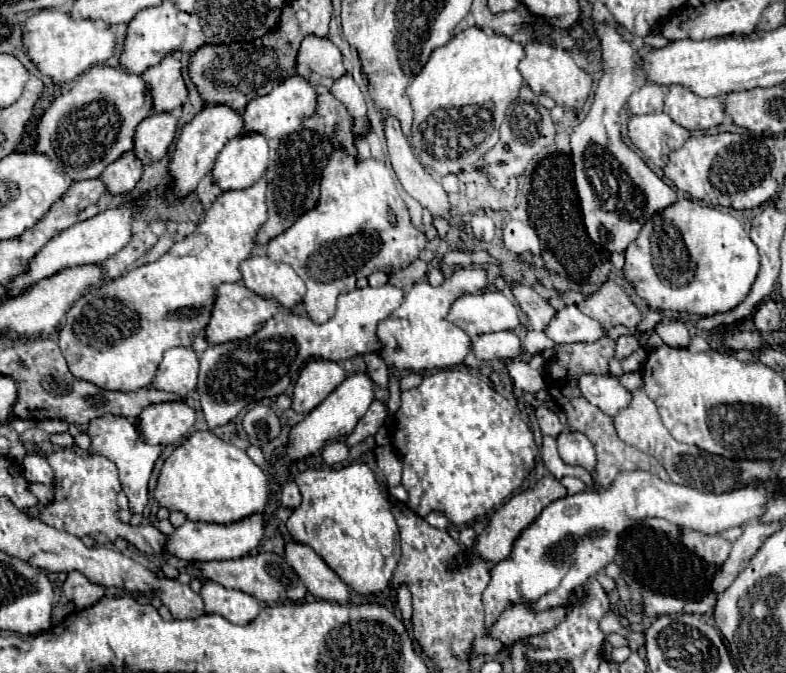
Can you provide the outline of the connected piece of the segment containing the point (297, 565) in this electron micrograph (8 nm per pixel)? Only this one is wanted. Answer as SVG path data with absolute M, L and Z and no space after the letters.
M297 541L285 545L285 559L305 583L307 591L323 601L347 603L351 593L347 585L327 567L327 563L309 547Z

